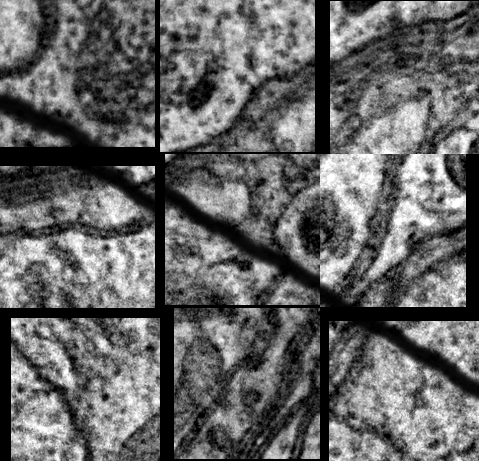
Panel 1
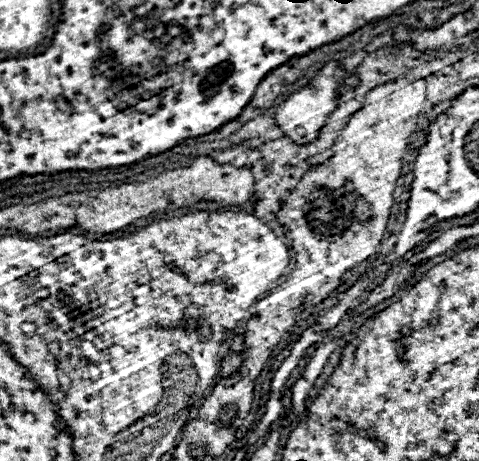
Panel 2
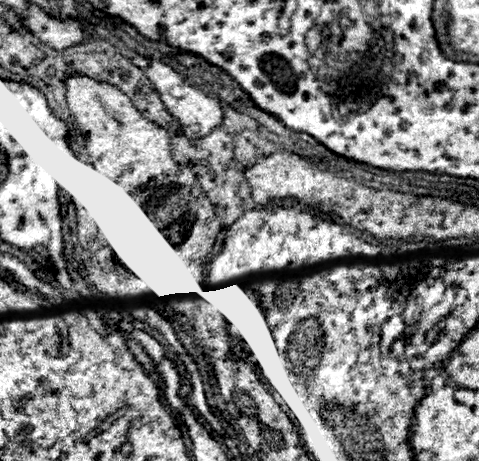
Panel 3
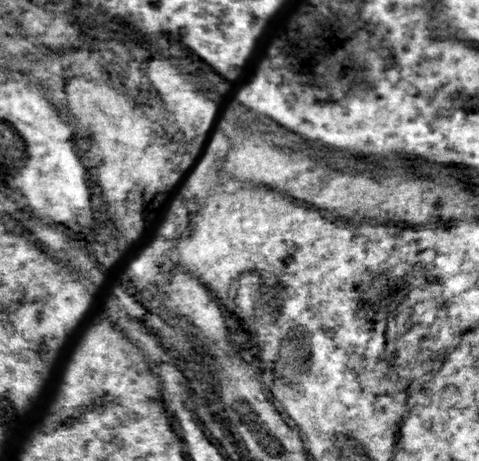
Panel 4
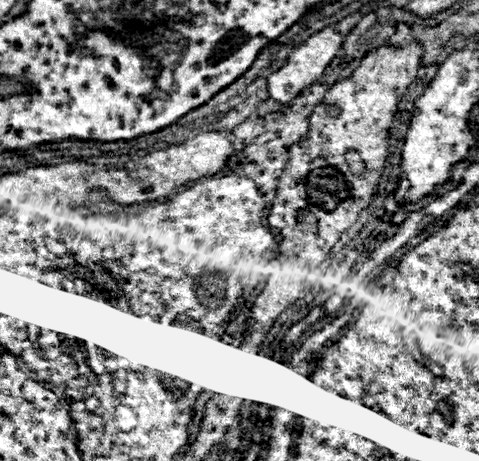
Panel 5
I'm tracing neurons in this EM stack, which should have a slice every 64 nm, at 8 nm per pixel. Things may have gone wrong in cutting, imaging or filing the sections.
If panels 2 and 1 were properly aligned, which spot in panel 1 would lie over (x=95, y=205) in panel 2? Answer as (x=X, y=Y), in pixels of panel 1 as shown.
(x=100, y=199)

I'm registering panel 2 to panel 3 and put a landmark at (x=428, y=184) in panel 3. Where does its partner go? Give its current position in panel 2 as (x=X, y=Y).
(x=63, y=177)

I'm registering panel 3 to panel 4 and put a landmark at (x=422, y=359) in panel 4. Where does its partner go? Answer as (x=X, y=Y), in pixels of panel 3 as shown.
(x=439, y=338)

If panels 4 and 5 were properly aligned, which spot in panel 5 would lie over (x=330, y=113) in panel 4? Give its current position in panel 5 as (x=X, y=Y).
(x=129, y=108)

